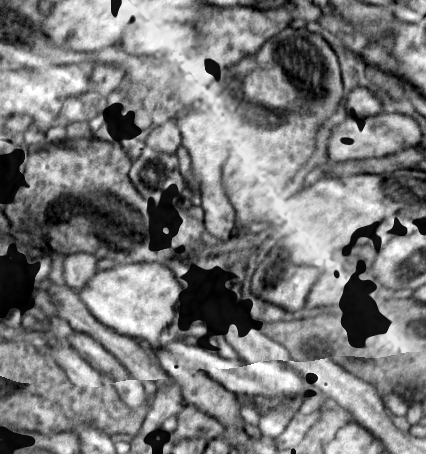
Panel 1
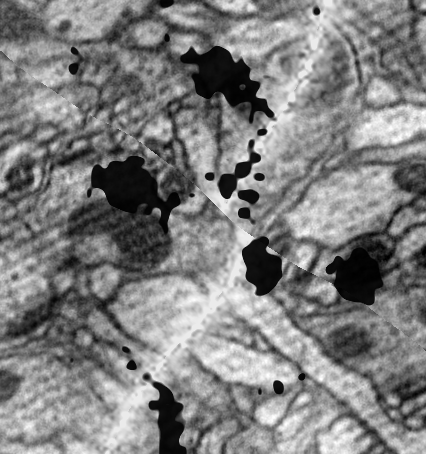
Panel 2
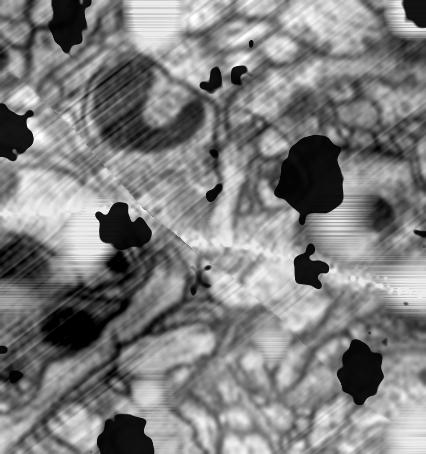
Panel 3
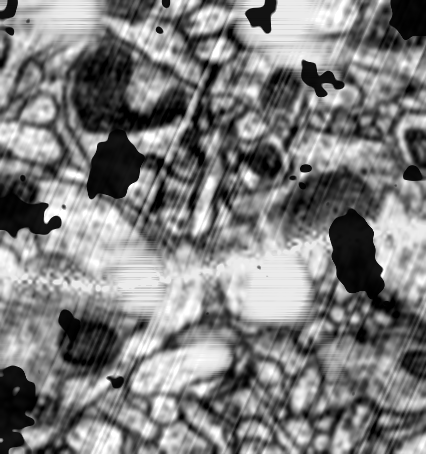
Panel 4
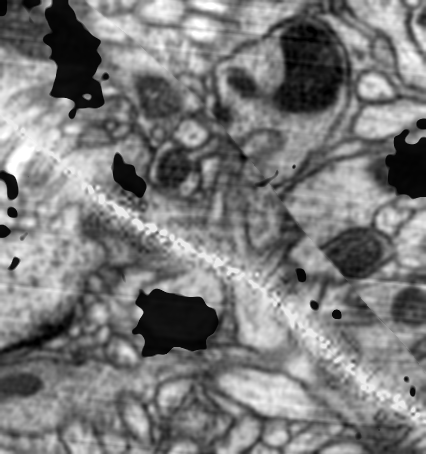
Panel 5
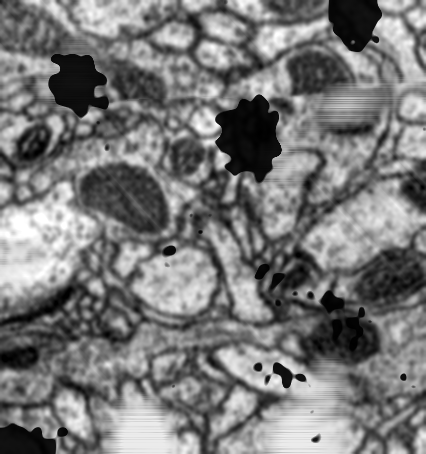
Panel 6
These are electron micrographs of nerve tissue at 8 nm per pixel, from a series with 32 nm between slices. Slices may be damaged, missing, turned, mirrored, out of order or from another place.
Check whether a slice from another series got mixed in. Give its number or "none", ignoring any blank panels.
none

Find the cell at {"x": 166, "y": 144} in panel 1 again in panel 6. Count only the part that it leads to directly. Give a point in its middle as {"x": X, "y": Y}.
{"x": 206, "y": 121}

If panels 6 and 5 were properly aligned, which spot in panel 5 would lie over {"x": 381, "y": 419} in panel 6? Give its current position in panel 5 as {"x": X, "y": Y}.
{"x": 389, "y": 443}

